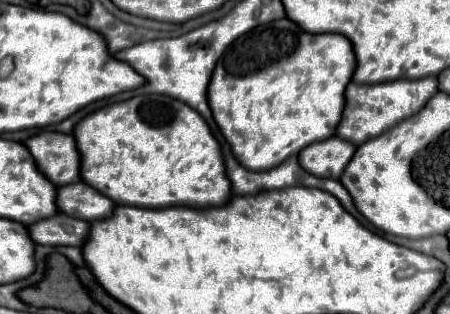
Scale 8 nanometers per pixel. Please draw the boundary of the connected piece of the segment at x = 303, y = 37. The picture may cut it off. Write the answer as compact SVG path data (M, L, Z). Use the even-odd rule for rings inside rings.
M288 18L258 26L228 46L218 60L210 84L208 104L234 156L248 170L270 170L310 142L334 136L344 110L344 90L354 72L354 52L340 34L308 34Z

